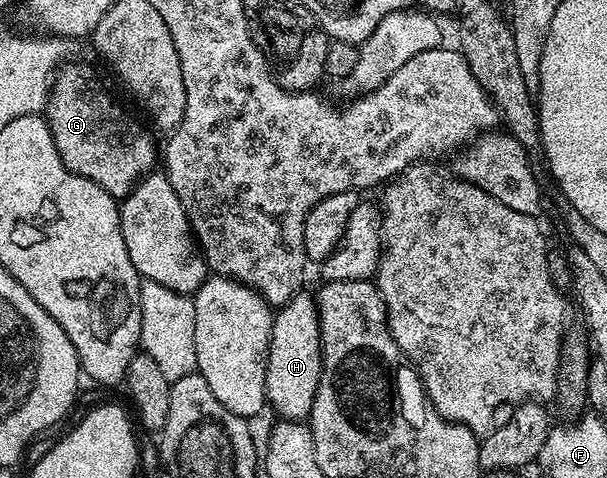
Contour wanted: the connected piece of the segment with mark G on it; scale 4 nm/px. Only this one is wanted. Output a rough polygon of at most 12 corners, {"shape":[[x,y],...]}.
{"shape":[[63,64],[44,110],[76,175],[124,199],[160,145],[92,66]]}

